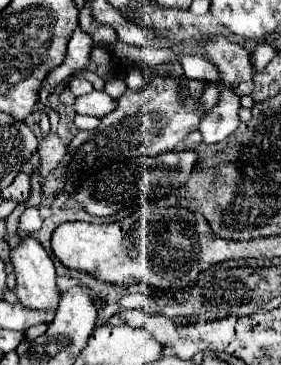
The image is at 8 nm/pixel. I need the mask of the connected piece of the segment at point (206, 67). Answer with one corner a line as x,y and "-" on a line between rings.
184,53
182,61
178,61
188,77
204,77
206,81
216,81
218,73
216,69
202,57
196,57
192,53

